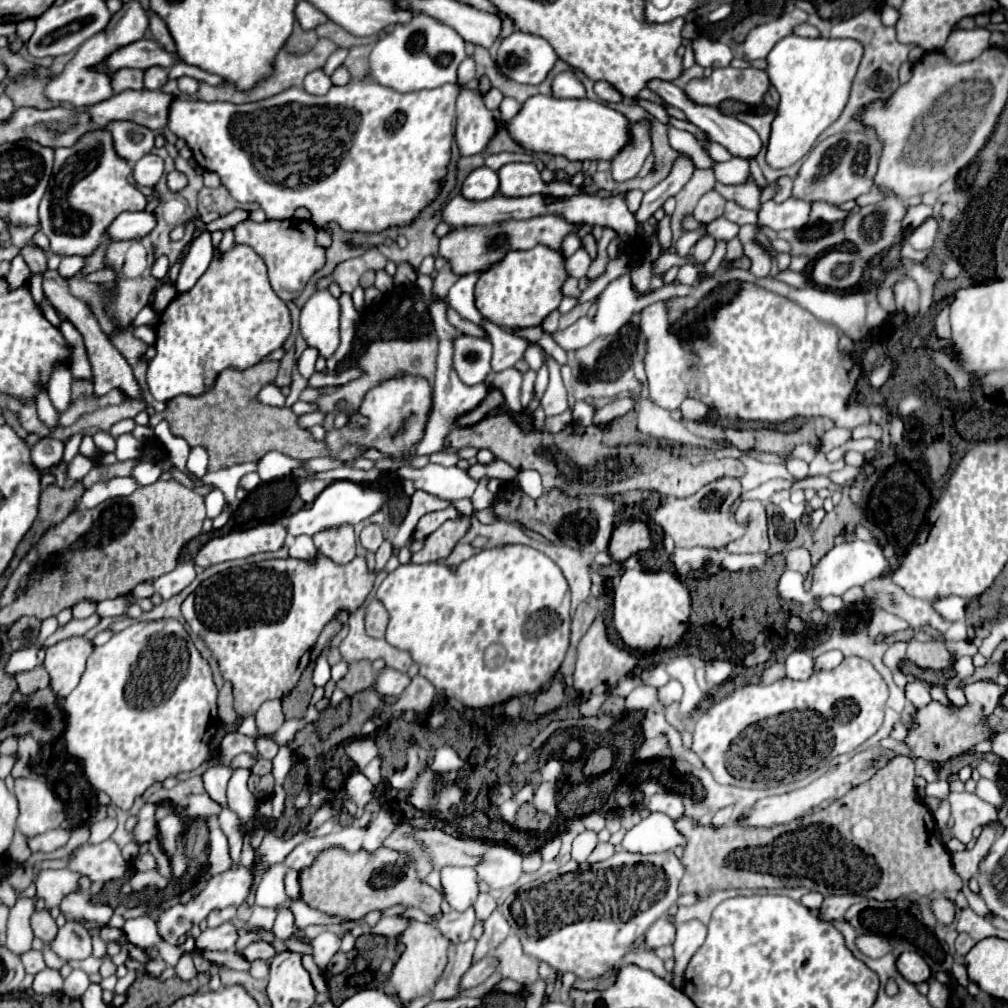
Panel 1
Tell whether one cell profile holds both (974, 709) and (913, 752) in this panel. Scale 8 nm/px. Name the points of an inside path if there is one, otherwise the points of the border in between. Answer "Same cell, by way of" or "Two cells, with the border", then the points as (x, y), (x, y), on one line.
Same cell, by way of (940, 726)

